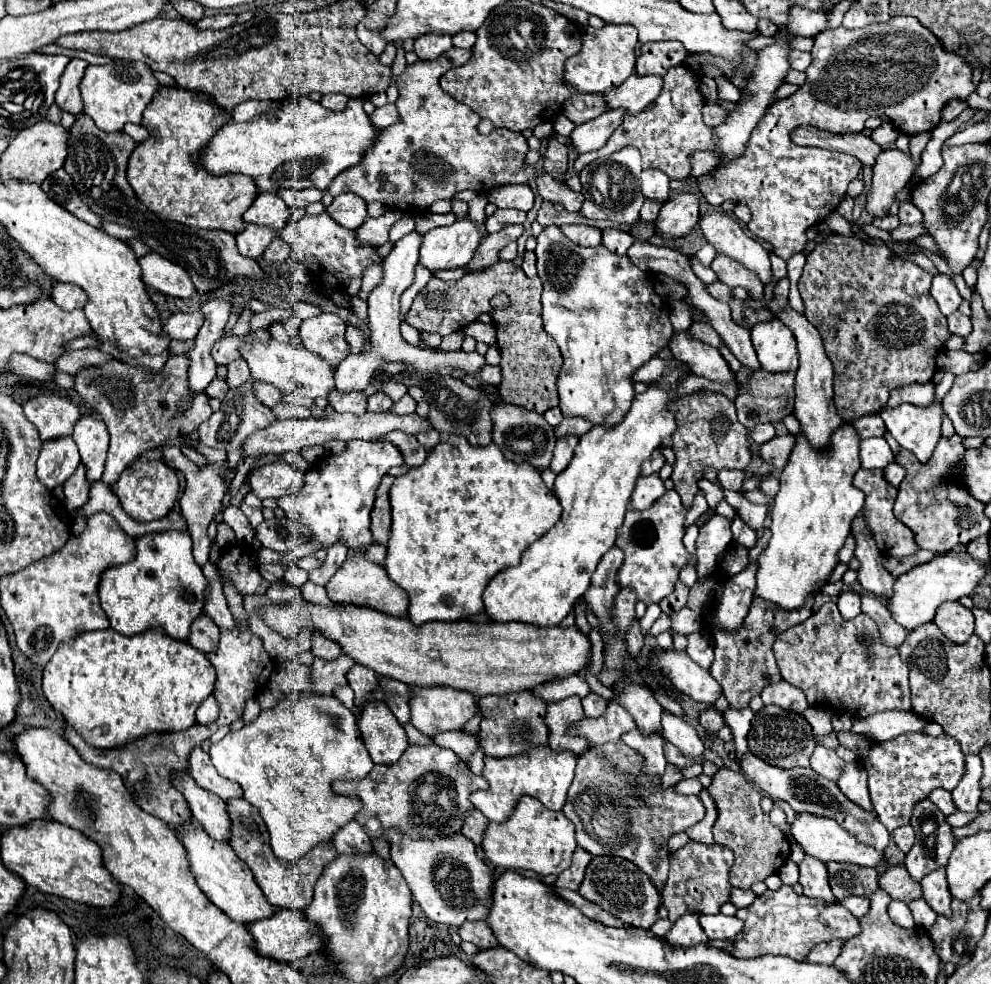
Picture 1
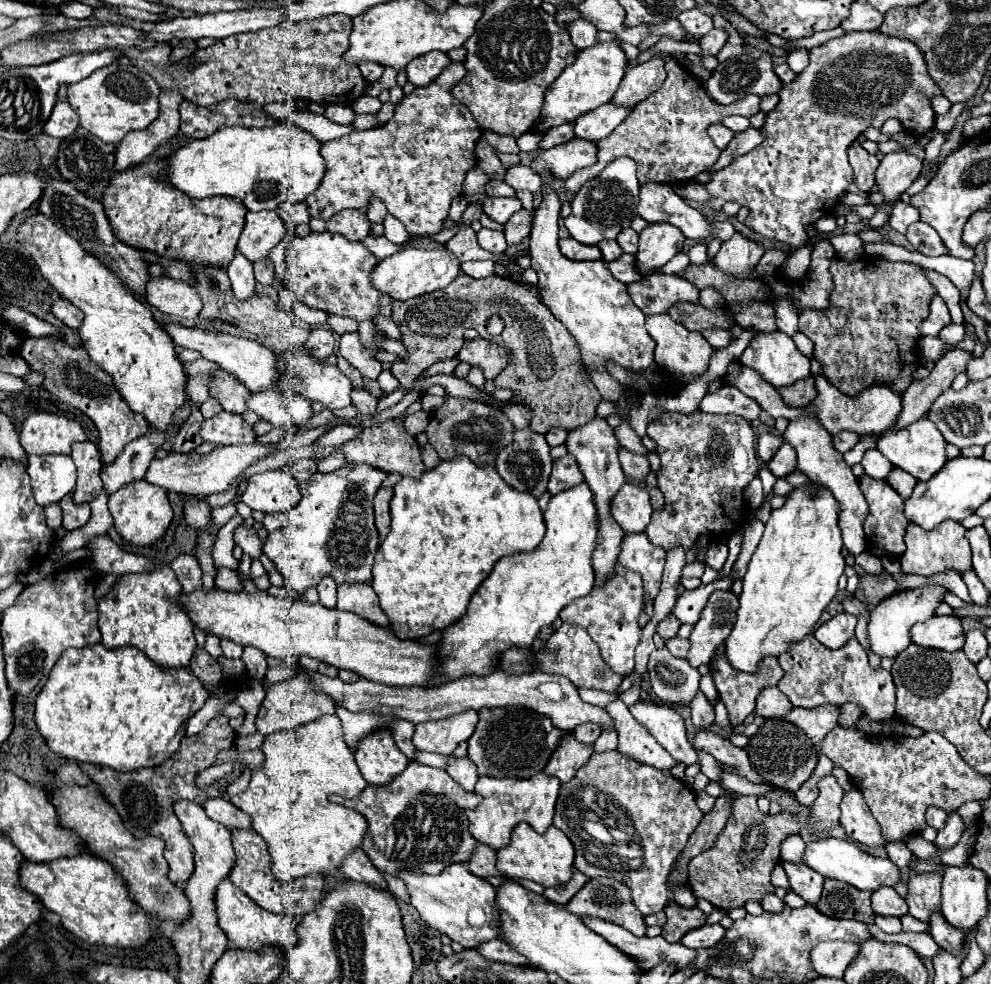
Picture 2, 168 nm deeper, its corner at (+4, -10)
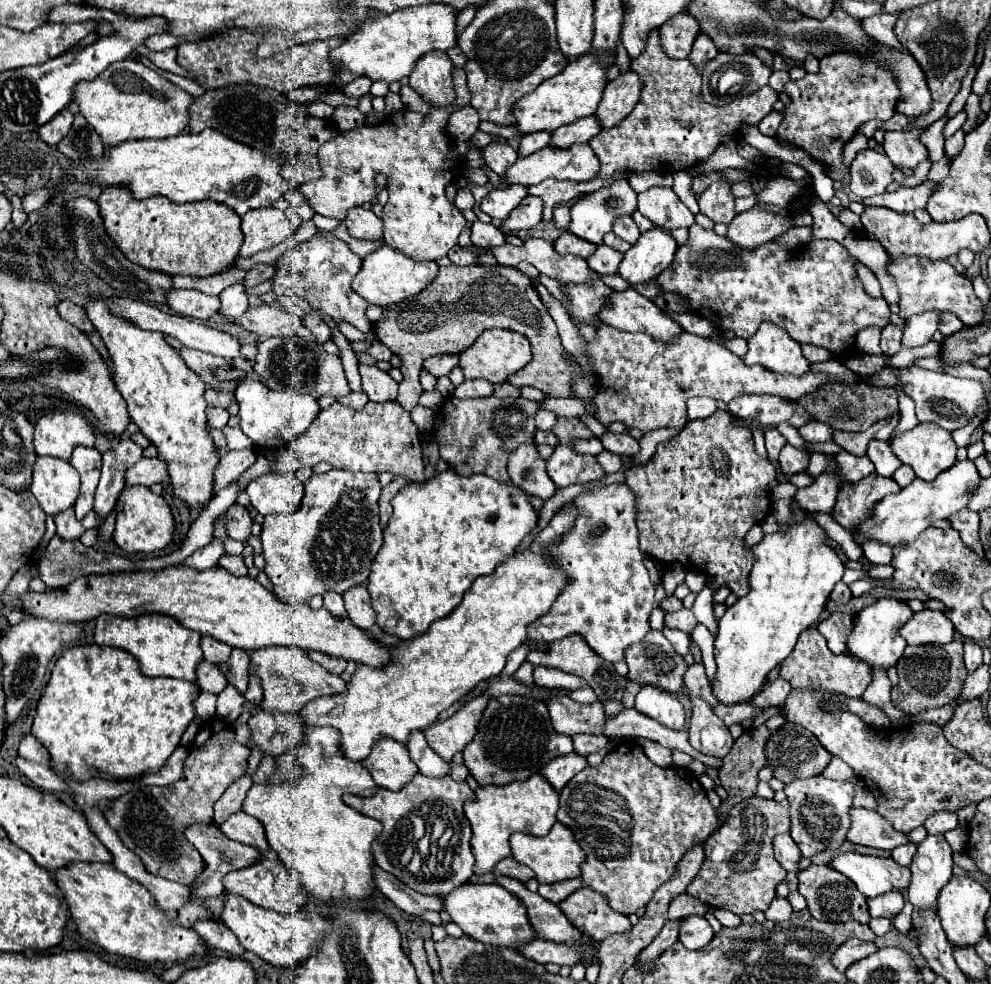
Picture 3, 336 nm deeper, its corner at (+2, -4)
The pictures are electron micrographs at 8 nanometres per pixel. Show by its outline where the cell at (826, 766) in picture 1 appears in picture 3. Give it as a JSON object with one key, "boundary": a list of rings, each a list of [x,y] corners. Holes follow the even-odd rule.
{"boundary":[[[814,776],[808,780],[790,782],[788,786],[784,786],[784,792],[790,800],[790,816],[792,816],[790,836],[798,844],[804,858],[810,858],[826,848],[842,846],[850,826],[848,810],[854,798],[854,788],[850,782],[836,782],[824,776]]]}

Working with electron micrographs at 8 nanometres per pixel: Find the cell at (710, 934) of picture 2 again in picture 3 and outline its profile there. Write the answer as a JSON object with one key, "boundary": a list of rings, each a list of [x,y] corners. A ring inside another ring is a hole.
{"boundary":[[[688,916],[688,918],[684,918],[678,940],[688,950],[700,950],[712,940],[712,936],[714,936],[714,930],[704,916]]]}

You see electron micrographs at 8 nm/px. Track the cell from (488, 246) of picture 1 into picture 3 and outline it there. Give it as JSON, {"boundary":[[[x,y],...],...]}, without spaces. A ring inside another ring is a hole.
{"boundary":[[[526,196],[504,220],[504,232],[530,230],[542,220],[542,200],[538,196]]]}

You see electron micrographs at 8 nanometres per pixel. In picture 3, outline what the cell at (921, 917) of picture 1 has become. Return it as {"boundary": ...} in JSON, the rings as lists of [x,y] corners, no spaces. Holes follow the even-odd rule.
{"boundary":[[[906,902],[904,904],[904,908],[902,908],[902,912],[892,920],[892,924],[894,924],[894,928],[898,930],[898,932],[902,932],[902,934],[908,934],[910,930],[912,930],[912,904],[910,902]]]}

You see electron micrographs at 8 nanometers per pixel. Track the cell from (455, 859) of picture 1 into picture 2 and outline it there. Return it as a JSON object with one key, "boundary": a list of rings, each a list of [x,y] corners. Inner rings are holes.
{"boundary":[[[452,864],[438,876],[404,872],[402,880],[410,892],[412,906],[420,912],[422,920],[442,934],[448,934],[464,948],[476,948],[482,942],[498,938],[500,912],[496,904],[496,890],[482,878],[468,872],[464,864]]]}

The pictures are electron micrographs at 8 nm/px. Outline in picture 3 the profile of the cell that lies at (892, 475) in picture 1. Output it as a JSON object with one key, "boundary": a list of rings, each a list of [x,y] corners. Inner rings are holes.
{"boundary":[[[902,464],[902,466],[894,472],[892,478],[894,478],[902,488],[904,488],[904,486],[908,486],[908,484],[916,478],[916,474],[914,474],[914,470],[912,470],[910,466],[904,466],[904,464]]]}

